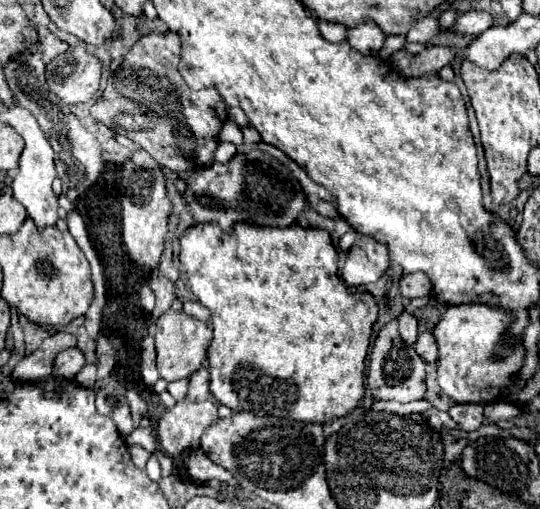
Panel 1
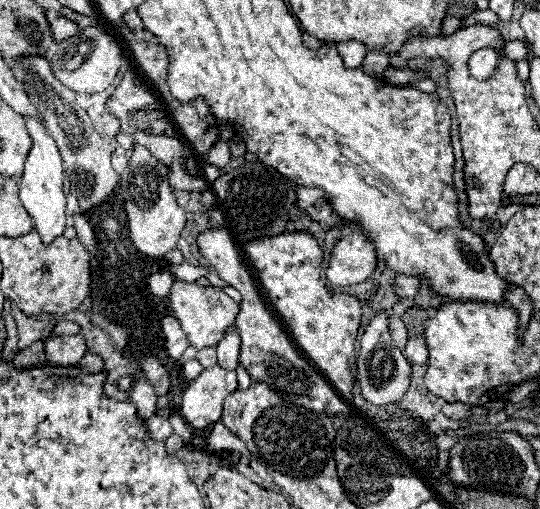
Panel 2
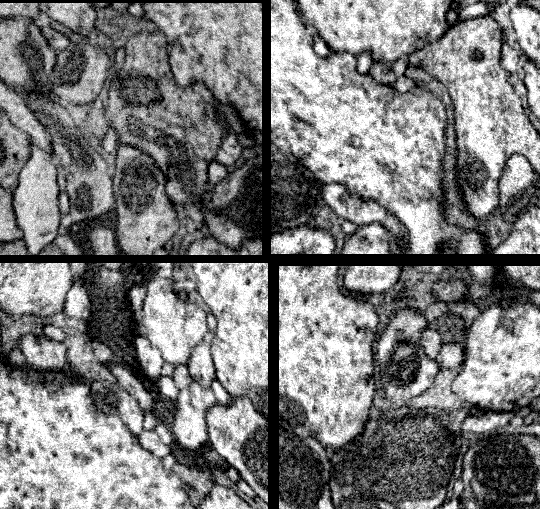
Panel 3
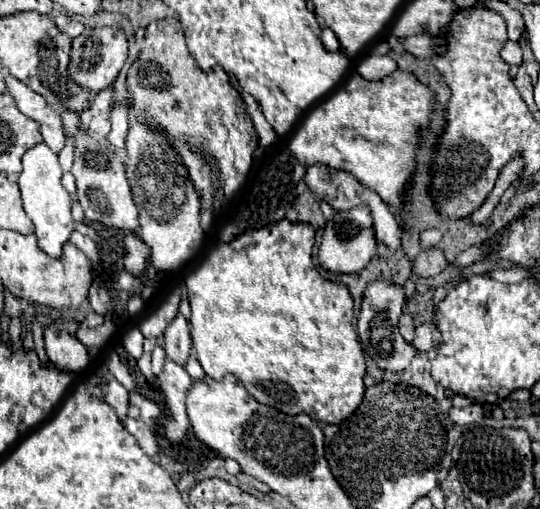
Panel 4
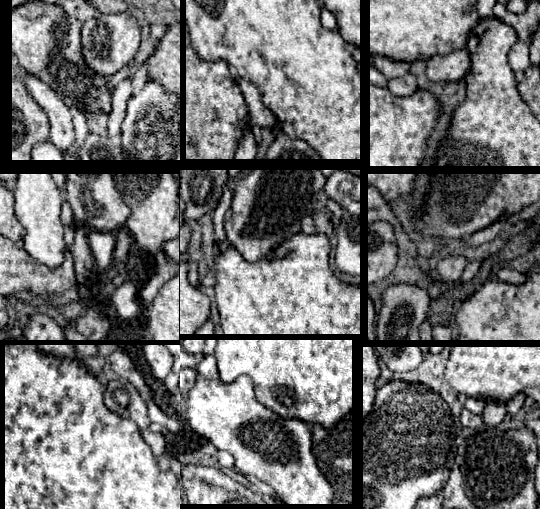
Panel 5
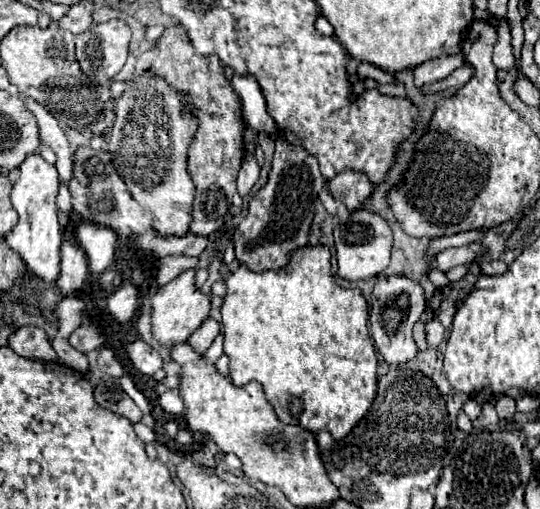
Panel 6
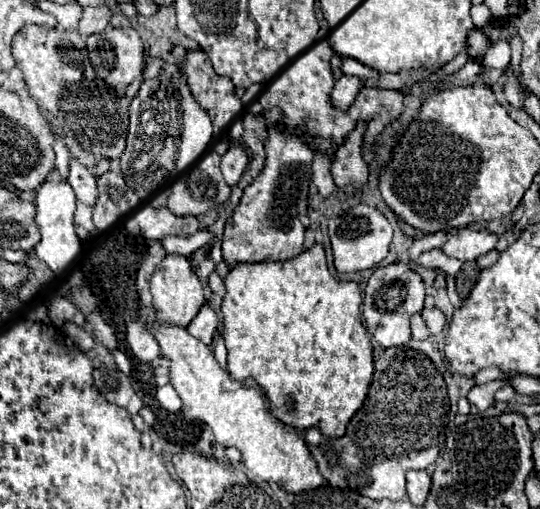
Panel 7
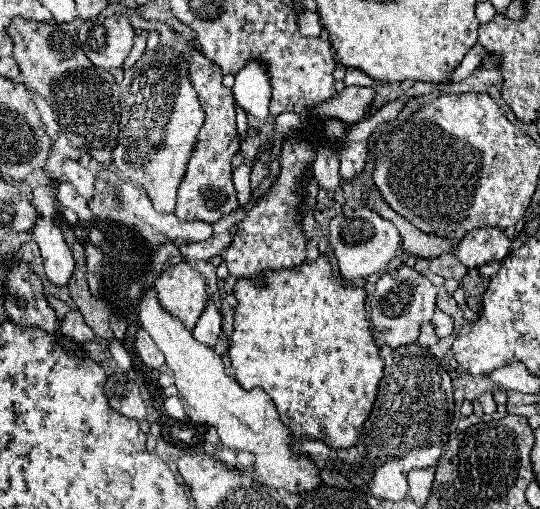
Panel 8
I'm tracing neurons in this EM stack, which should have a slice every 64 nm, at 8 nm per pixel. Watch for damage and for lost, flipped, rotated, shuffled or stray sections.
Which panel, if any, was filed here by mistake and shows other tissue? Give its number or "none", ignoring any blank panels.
none

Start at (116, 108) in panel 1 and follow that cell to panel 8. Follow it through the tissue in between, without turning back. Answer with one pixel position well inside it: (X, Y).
(207, 195)

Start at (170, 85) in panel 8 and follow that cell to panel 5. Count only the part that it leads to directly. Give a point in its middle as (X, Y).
(152, 142)

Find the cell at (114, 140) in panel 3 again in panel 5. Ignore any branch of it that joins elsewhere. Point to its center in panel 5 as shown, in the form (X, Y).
(125, 92)

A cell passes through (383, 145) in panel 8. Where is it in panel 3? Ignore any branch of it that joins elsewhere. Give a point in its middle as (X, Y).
(490, 123)

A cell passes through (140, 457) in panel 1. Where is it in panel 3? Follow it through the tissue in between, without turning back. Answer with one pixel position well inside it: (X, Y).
(150, 441)

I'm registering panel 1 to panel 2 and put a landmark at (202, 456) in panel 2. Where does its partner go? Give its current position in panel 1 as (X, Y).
(182, 484)

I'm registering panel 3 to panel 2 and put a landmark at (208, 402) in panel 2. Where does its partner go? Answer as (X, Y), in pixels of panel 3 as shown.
(195, 423)

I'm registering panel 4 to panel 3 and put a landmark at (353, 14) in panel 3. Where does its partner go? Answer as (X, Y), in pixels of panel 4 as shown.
(368, 11)

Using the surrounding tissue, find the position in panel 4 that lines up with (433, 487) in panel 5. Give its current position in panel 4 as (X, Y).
(428, 480)

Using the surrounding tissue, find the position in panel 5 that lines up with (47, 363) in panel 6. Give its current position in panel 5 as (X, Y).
(62, 354)

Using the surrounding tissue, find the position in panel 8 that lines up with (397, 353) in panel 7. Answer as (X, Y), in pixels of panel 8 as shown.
(403, 360)

